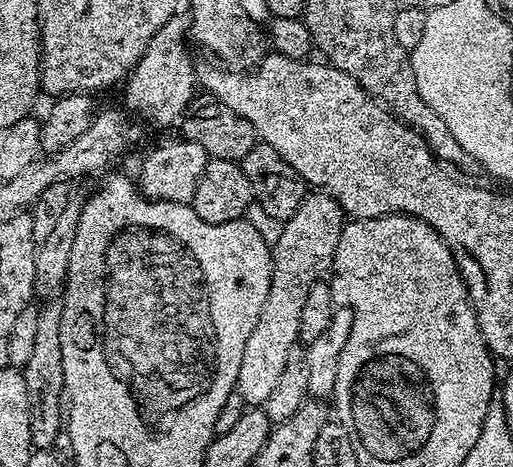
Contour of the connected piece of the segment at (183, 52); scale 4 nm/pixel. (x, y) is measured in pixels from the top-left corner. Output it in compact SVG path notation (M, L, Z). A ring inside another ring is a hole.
M184 16L173 17L147 43L147 51L143 51L127 80L124 82L125 105L130 114L138 113L146 117L153 125L169 125L180 122L183 114L194 104L193 92L198 92L199 82L195 72L195 64L189 58L187 41L187 21Z

